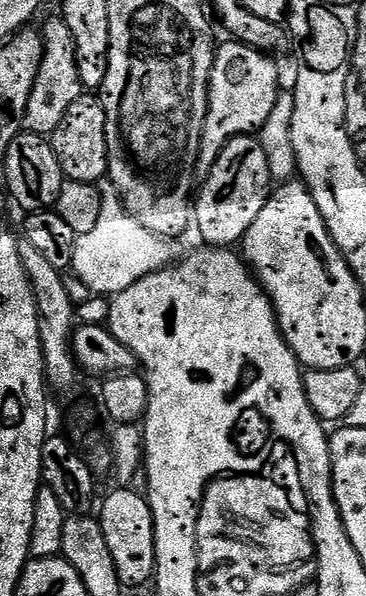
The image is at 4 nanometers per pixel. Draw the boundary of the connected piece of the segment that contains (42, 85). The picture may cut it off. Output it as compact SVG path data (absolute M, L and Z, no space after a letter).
M55 18L41 28L41 35L43 65L39 68L39 81L35 84L35 98L29 120L32 125L35 123L40 128L36 128L40 133L48 134L47 132L54 133L66 124L73 109L84 99L82 96L85 95L85 89L79 69L79 55L73 42L73 30L69 30L62 18Z

